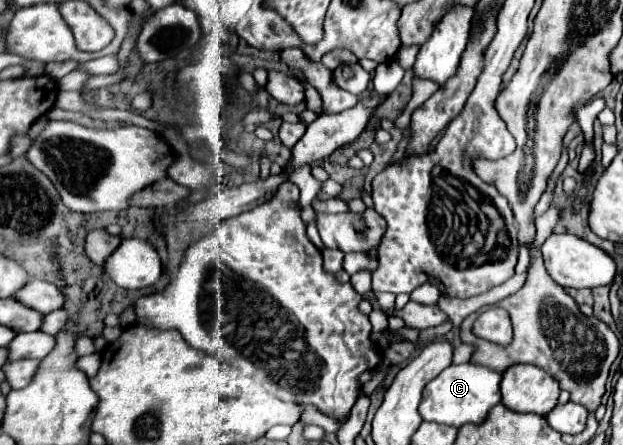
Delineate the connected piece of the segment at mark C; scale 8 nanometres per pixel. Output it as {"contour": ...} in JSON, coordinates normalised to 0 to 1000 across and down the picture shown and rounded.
{"contour":[[[754,811],[742,820],[716,825],[681,874],[677,906],[674,906],[677,946],[697,946],[697,951],[713,951],[726,960],[742,960],[748,951],[761,951],[761,955],[774,951],[783,924],[803,906],[803,852],[806,852],[803,838]]]}

